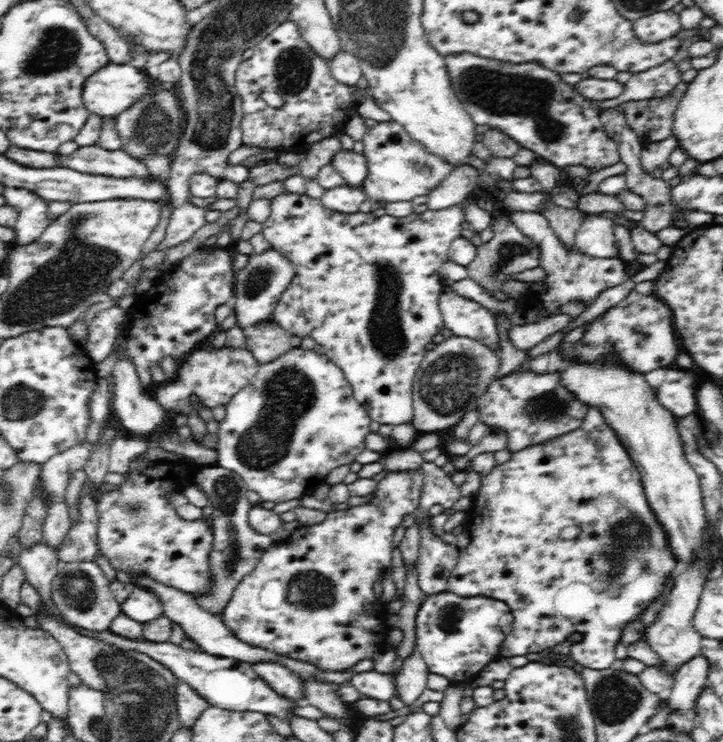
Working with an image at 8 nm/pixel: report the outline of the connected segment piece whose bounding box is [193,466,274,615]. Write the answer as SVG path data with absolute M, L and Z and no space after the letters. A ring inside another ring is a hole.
M201 466L197 473L196 485L206 493L209 505L213 508L209 518L213 543L208 559L211 589L205 595L193 597L203 610L222 615L224 606L232 598L232 592L240 584L240 580L256 568L259 558L274 542L270 535L256 532L251 527L248 514L253 505L246 499L247 484L236 472L228 471L221 466Z

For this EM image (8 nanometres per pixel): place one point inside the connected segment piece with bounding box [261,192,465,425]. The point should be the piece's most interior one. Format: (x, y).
(367, 289)

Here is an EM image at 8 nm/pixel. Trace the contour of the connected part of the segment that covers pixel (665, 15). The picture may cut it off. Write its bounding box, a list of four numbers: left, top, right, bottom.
[633,10,681,43]

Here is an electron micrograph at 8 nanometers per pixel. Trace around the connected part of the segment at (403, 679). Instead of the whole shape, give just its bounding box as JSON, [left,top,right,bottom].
[394,649,430,706]

